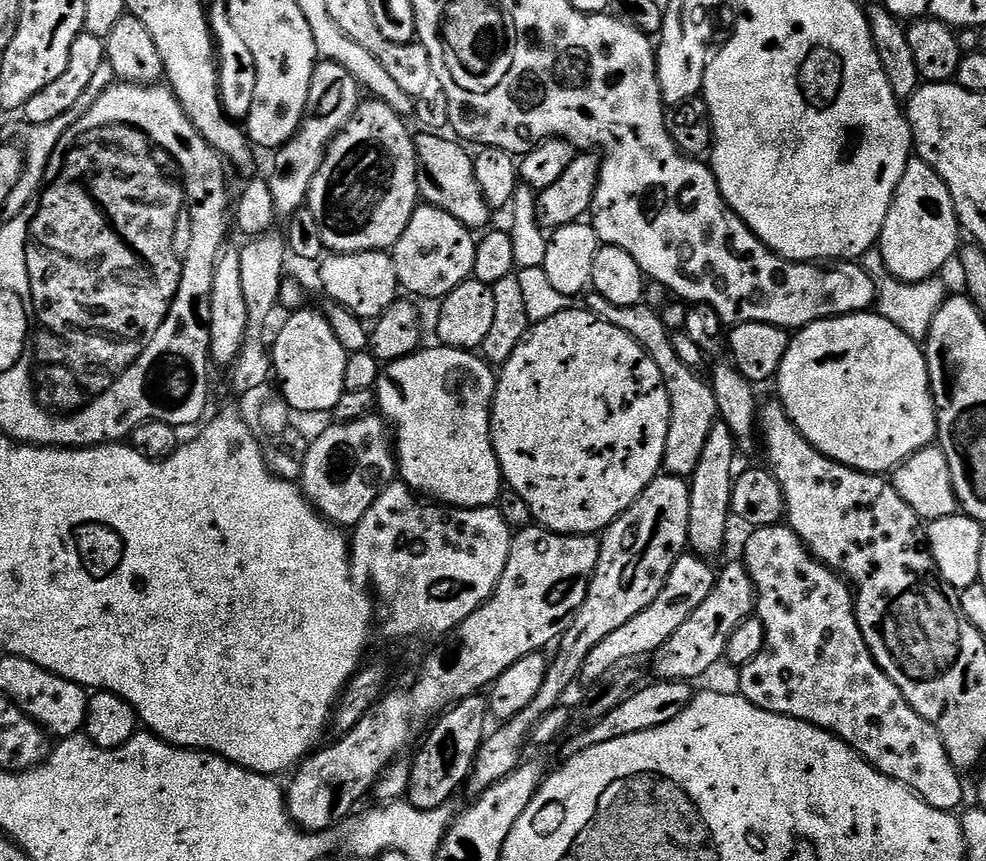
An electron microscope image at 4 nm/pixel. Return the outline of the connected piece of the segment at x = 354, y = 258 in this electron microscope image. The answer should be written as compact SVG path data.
M387 251L328 254L319 261L318 267L320 284L328 295L327 299L333 304L341 304L365 322L379 320L380 315L396 301L401 291L400 279Z

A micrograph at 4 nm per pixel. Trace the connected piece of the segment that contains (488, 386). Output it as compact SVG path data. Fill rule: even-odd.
M424 346L409 356L391 361L386 368L386 380L388 376L389 382L400 392L375 393L379 415L394 429L399 479L413 492L445 506L491 508L502 489L500 463L492 445L492 399L496 393L497 373L493 365L475 351L435 347Z

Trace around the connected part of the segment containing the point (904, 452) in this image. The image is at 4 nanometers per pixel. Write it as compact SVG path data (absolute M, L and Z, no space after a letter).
M879 311L855 312L849 316L835 316L829 320L819 320L799 329L789 339L786 358L782 358L782 366L776 371L774 385L778 395L778 403L784 407L790 422L805 438L822 454L831 460L845 464L847 468L857 468L859 472L873 474L888 474L900 467L904 461L911 458L918 450L929 447L937 439L936 431L936 401L932 399L932 383L928 377L928 357L925 349L917 341L911 340L894 322L890 322Z

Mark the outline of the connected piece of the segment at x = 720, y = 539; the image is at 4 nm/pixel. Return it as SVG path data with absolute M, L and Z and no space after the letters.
M718 422L710 430L710 439L702 450L698 470L690 477L690 522L688 523L688 548L695 555L713 558L724 548L728 536L728 520L732 516L732 481L736 468L738 445L730 426Z

